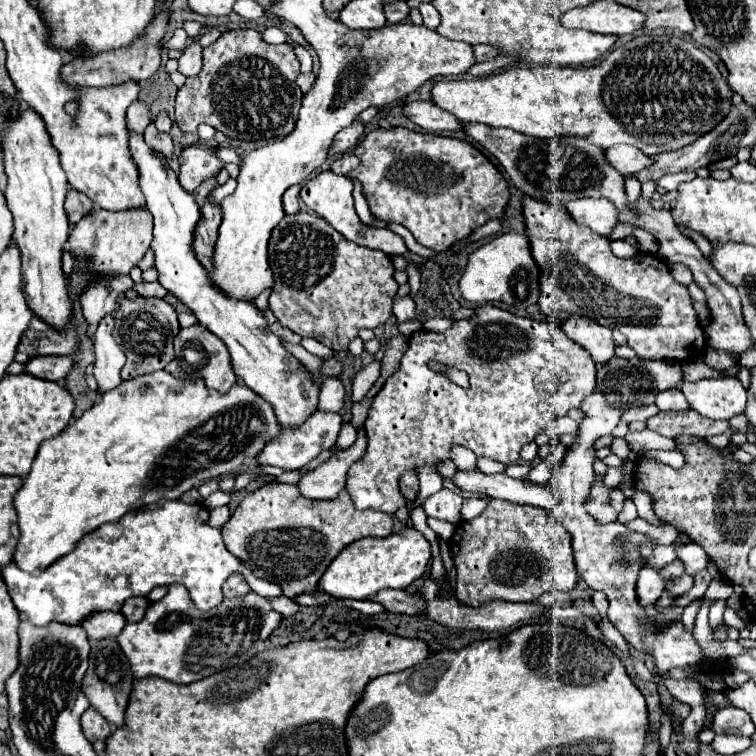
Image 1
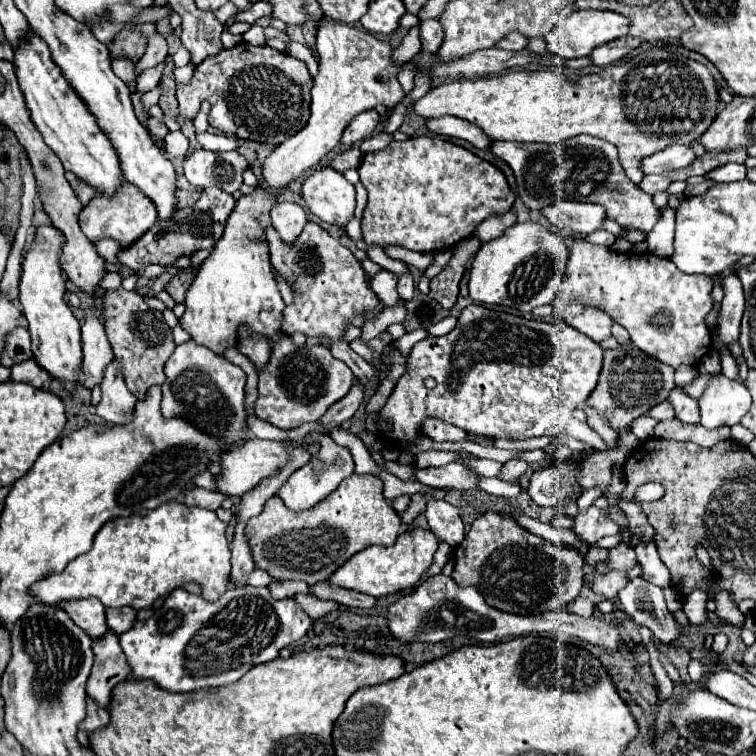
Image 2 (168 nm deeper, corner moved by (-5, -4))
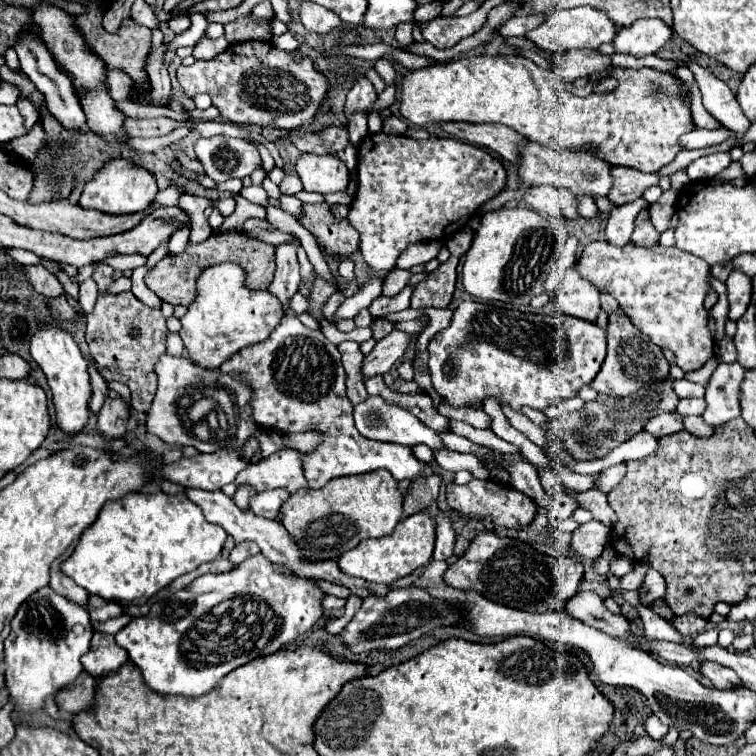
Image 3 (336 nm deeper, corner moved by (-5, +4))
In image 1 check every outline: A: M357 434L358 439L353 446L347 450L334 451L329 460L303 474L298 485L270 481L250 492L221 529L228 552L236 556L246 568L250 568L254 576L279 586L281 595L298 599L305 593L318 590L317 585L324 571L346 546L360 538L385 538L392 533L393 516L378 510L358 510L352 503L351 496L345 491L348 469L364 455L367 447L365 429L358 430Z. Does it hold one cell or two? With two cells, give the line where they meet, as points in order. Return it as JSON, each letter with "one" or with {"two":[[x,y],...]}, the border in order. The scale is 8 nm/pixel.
{"A":{"two":[[298,485],[297,488],[300,493],[311,499],[333,499],[341,491],[344,491]]}}

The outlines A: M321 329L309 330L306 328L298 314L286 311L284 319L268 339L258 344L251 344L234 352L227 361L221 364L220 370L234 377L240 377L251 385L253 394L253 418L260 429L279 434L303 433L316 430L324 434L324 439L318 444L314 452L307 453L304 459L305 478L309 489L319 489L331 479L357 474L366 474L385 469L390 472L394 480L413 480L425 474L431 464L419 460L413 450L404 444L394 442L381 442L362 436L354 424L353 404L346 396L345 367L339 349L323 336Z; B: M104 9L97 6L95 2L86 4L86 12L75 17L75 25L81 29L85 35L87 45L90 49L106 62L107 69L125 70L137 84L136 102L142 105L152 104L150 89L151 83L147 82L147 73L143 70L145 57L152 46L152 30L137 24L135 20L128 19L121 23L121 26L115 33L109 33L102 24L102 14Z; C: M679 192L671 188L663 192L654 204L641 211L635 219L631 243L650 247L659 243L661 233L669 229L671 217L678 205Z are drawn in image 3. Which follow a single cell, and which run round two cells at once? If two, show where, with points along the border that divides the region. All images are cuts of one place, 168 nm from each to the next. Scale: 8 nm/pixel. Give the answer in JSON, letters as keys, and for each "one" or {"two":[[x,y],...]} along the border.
{"A":"one","B":"one","C":{"two":[[648,209],[649,221],[660,233]]}}

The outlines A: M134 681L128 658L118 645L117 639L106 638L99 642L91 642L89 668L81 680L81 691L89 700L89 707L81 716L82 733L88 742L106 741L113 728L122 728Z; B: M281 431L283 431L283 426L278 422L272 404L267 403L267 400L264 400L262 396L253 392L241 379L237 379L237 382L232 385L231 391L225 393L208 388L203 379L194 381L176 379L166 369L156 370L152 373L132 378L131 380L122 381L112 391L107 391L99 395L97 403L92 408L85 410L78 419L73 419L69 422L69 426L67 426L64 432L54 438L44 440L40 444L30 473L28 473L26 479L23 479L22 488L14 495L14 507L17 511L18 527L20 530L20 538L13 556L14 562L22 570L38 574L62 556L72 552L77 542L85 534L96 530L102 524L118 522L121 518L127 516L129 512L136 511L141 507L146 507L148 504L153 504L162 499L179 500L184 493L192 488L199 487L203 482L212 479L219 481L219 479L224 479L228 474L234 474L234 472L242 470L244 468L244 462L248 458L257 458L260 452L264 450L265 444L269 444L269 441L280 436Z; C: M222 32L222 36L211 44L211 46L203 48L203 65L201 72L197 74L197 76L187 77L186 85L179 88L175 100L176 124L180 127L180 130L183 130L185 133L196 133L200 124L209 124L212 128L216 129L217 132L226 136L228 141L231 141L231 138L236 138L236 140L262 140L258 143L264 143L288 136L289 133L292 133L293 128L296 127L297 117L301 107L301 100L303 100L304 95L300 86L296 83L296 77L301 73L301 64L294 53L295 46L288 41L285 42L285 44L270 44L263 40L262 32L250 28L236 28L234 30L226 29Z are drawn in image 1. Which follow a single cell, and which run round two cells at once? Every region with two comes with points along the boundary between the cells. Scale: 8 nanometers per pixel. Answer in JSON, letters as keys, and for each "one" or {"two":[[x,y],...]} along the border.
{"A":{"two":[[89,707],[93,707],[112,728]]},"B":"one","C":"one"}

